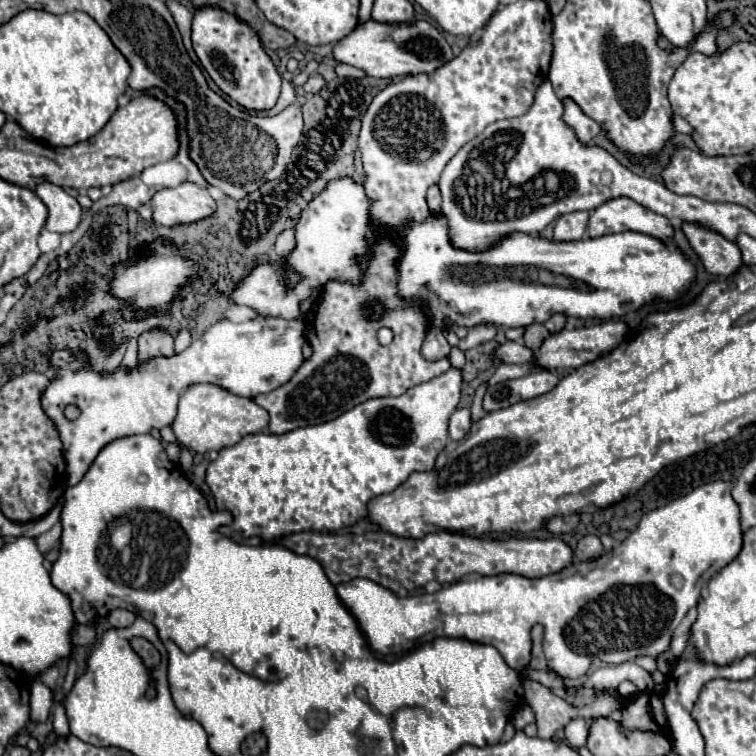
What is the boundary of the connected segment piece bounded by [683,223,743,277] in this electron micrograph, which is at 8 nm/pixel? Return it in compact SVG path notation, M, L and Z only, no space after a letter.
M683 223L683 231L711 275L731 277L743 265L739 247L727 241L723 235L695 223Z

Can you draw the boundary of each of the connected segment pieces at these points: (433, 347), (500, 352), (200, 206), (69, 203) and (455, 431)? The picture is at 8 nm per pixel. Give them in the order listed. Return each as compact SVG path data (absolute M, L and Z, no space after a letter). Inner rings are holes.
M429 327L427 337L423 341L423 347L421 347L423 357L429 361L437 361L437 359L445 359L449 355L449 351L451 351L451 345L447 343L443 329Z
M507 341L495 351L495 361L501 363L533 363L533 359L535 353L529 347L515 341Z
M189 181L157 191L151 205L153 221L167 227L177 223L193 223L215 211L215 201L209 191Z
M41 183L35 189L37 197L45 203L49 215L45 221L45 229L55 233L71 233L81 221L81 205L75 197L67 195L59 185Z
M455 409L455 413L449 419L449 437L459 441L469 433L469 429L471 429L471 411Z

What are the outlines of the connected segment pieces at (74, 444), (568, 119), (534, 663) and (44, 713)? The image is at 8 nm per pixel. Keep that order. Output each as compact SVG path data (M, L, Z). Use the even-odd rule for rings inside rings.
M259 317L253 321L243 321L243 323L233 323L233 321L217 321L215 325L209 327L209 331L203 333L203 337L197 337L191 347L187 347L181 355L173 357L157 357L151 359L145 365L135 367L131 373L125 369L119 369L113 375L103 375L95 373L87 361L85 355L73 357L71 351L55 351L51 357L51 363L59 367L59 377L51 381L51 385L43 393L43 409L45 413L53 419L53 423L59 429L63 447L65 447L65 459L67 459L67 473L69 473L69 485L75 485L81 481L97 453L111 441L127 435L137 435L137 433L149 433L151 429L163 429L173 423L177 415L177 401L181 391L187 385L193 383L215 383L235 395L241 397L257 397L261 393L269 393L289 381L293 373L301 367L303 363L303 349L305 345L305 323L303 319L283 319L283 317ZM67 405L75 405L81 409L81 415L75 421L65 419L63 411Z
M565 97L565 99L563 99L563 109L565 109L565 111L563 111L563 117L561 117L563 123L573 129L575 137L577 137L581 143L589 143L589 141L601 131L599 123L593 121L591 117L587 117L573 99Z
M535 641L533 645L533 653L531 653L531 665L533 669L547 669L547 661L543 657L543 651L541 651L541 641Z
M39 679L31 683L31 721L45 721L53 707L53 695Z

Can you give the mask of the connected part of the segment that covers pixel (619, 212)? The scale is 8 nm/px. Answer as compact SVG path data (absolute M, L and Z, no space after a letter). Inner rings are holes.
M619 197L603 203L597 207L589 217L589 237L601 237L607 233L621 233L621 231L637 231L653 235L665 243L673 237L673 227L667 217L645 209L643 205Z

